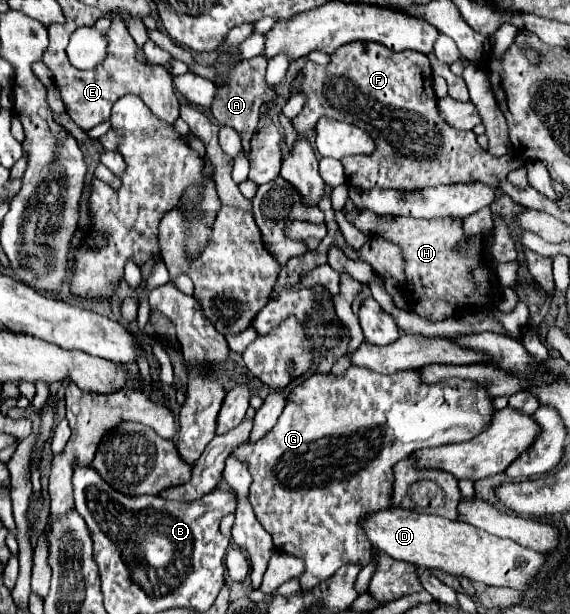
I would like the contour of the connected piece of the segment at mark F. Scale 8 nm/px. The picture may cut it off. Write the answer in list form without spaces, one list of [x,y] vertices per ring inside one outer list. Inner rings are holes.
[[[378,42],[344,44],[338,48],[338,52],[332,54],[330,64],[326,66],[320,66],[312,60],[306,62],[300,92],[308,94],[306,106],[292,120],[300,134],[310,130],[310,122],[318,122],[320,118],[332,118],[340,122],[352,122],[372,136],[376,150],[370,156],[342,158],[348,186],[354,186],[358,190],[370,190],[380,186],[408,192],[416,188],[426,188],[430,184],[466,184],[466,182],[482,182],[496,188],[498,182],[504,180],[512,168],[522,166],[522,160],[516,158],[514,154],[490,156],[490,152],[478,146],[474,132],[458,130],[440,118],[438,98],[432,88],[432,66],[426,54],[414,50],[390,52],[388,48],[382,48],[382,44]]]

